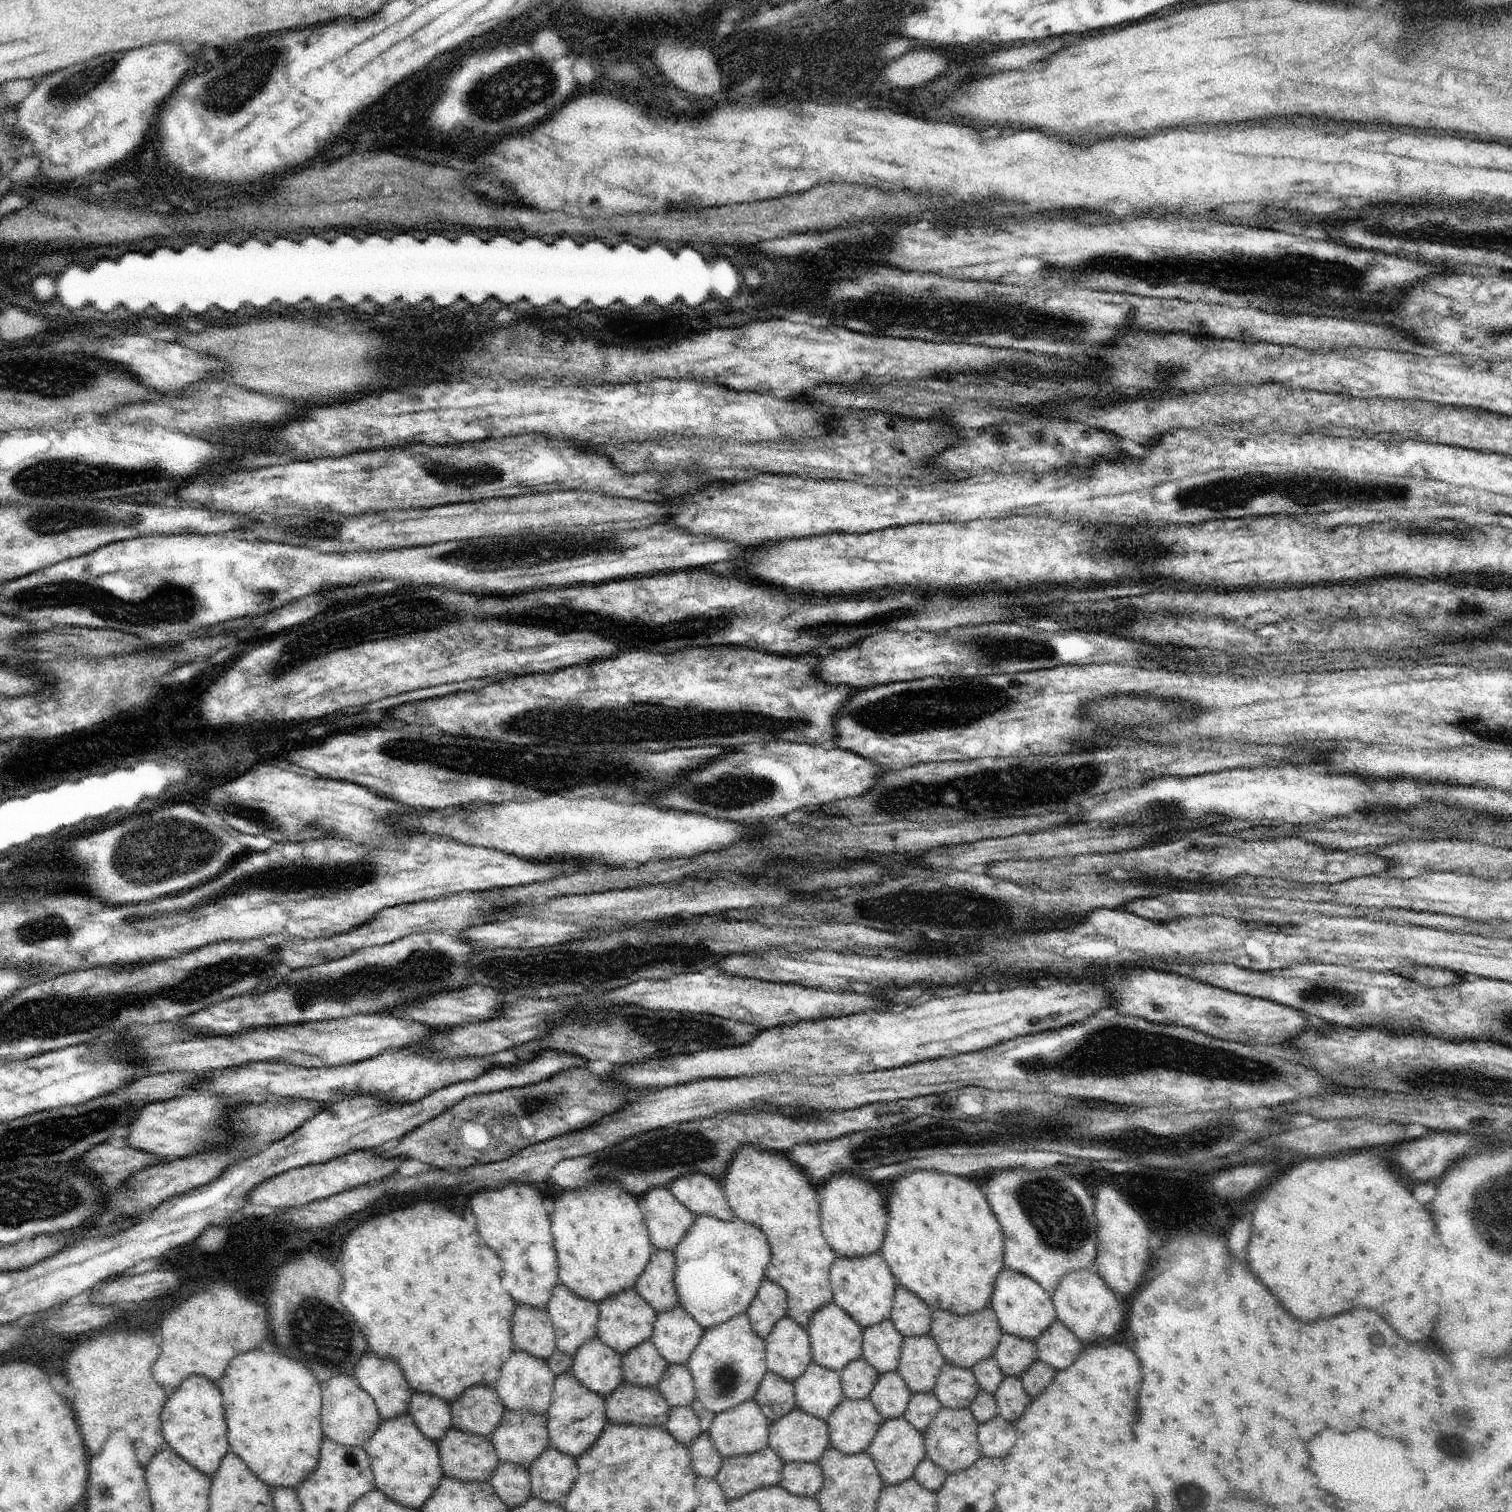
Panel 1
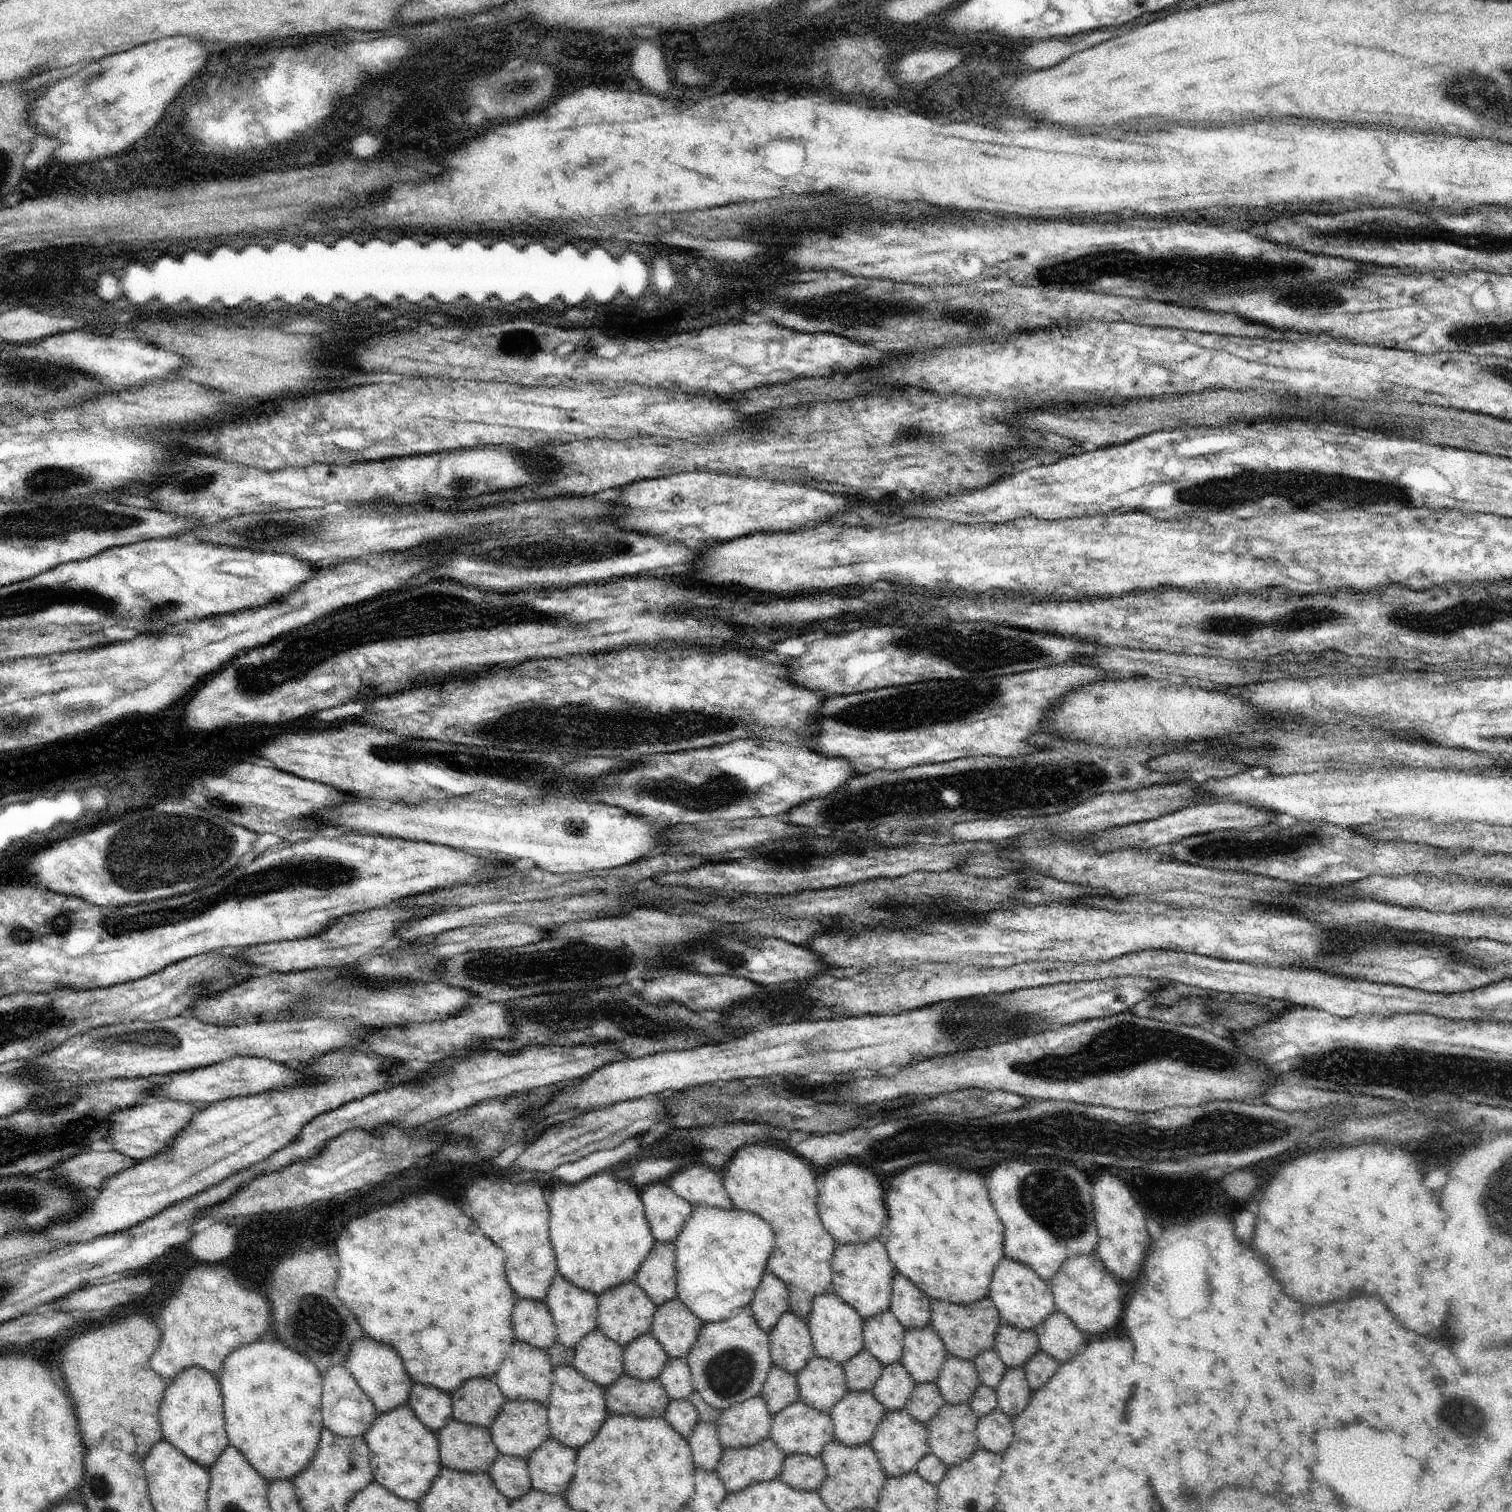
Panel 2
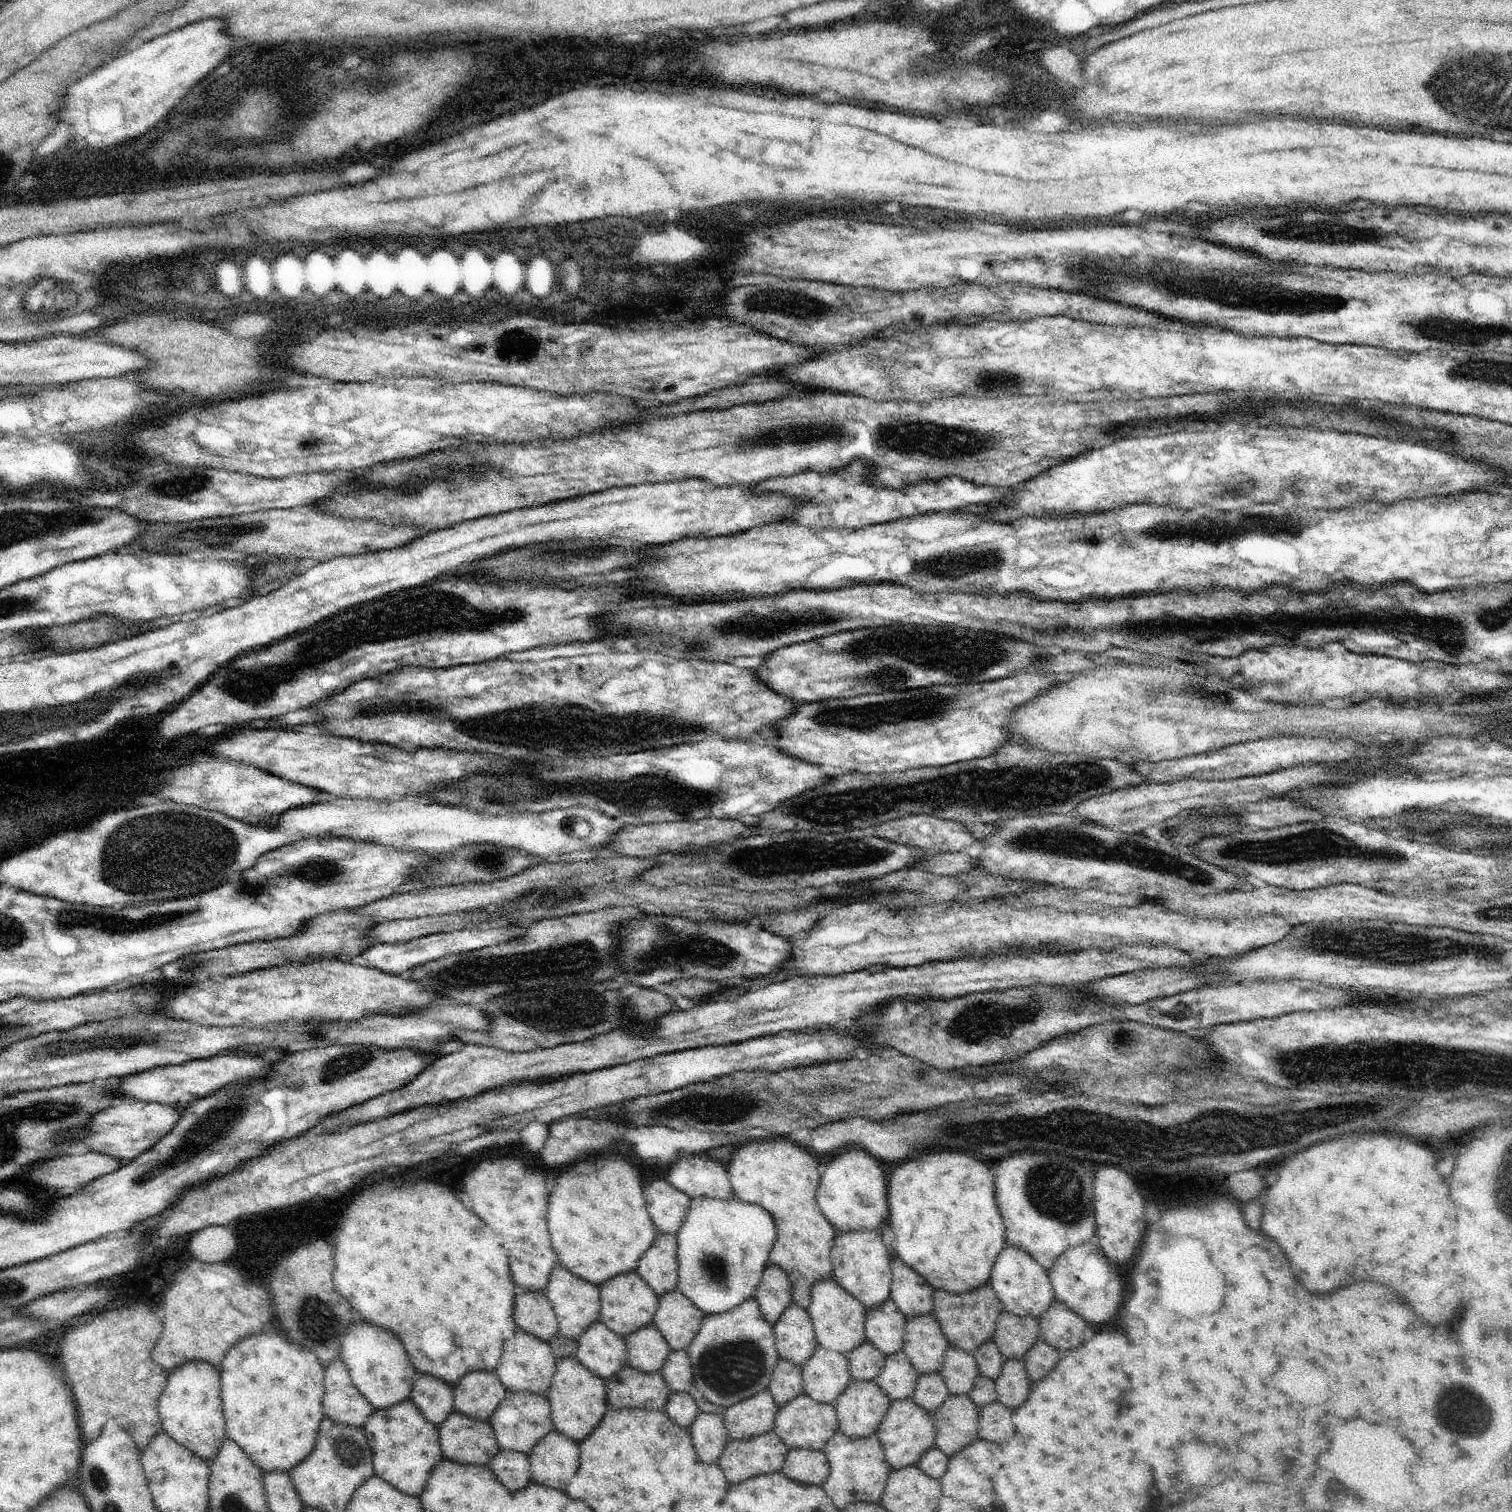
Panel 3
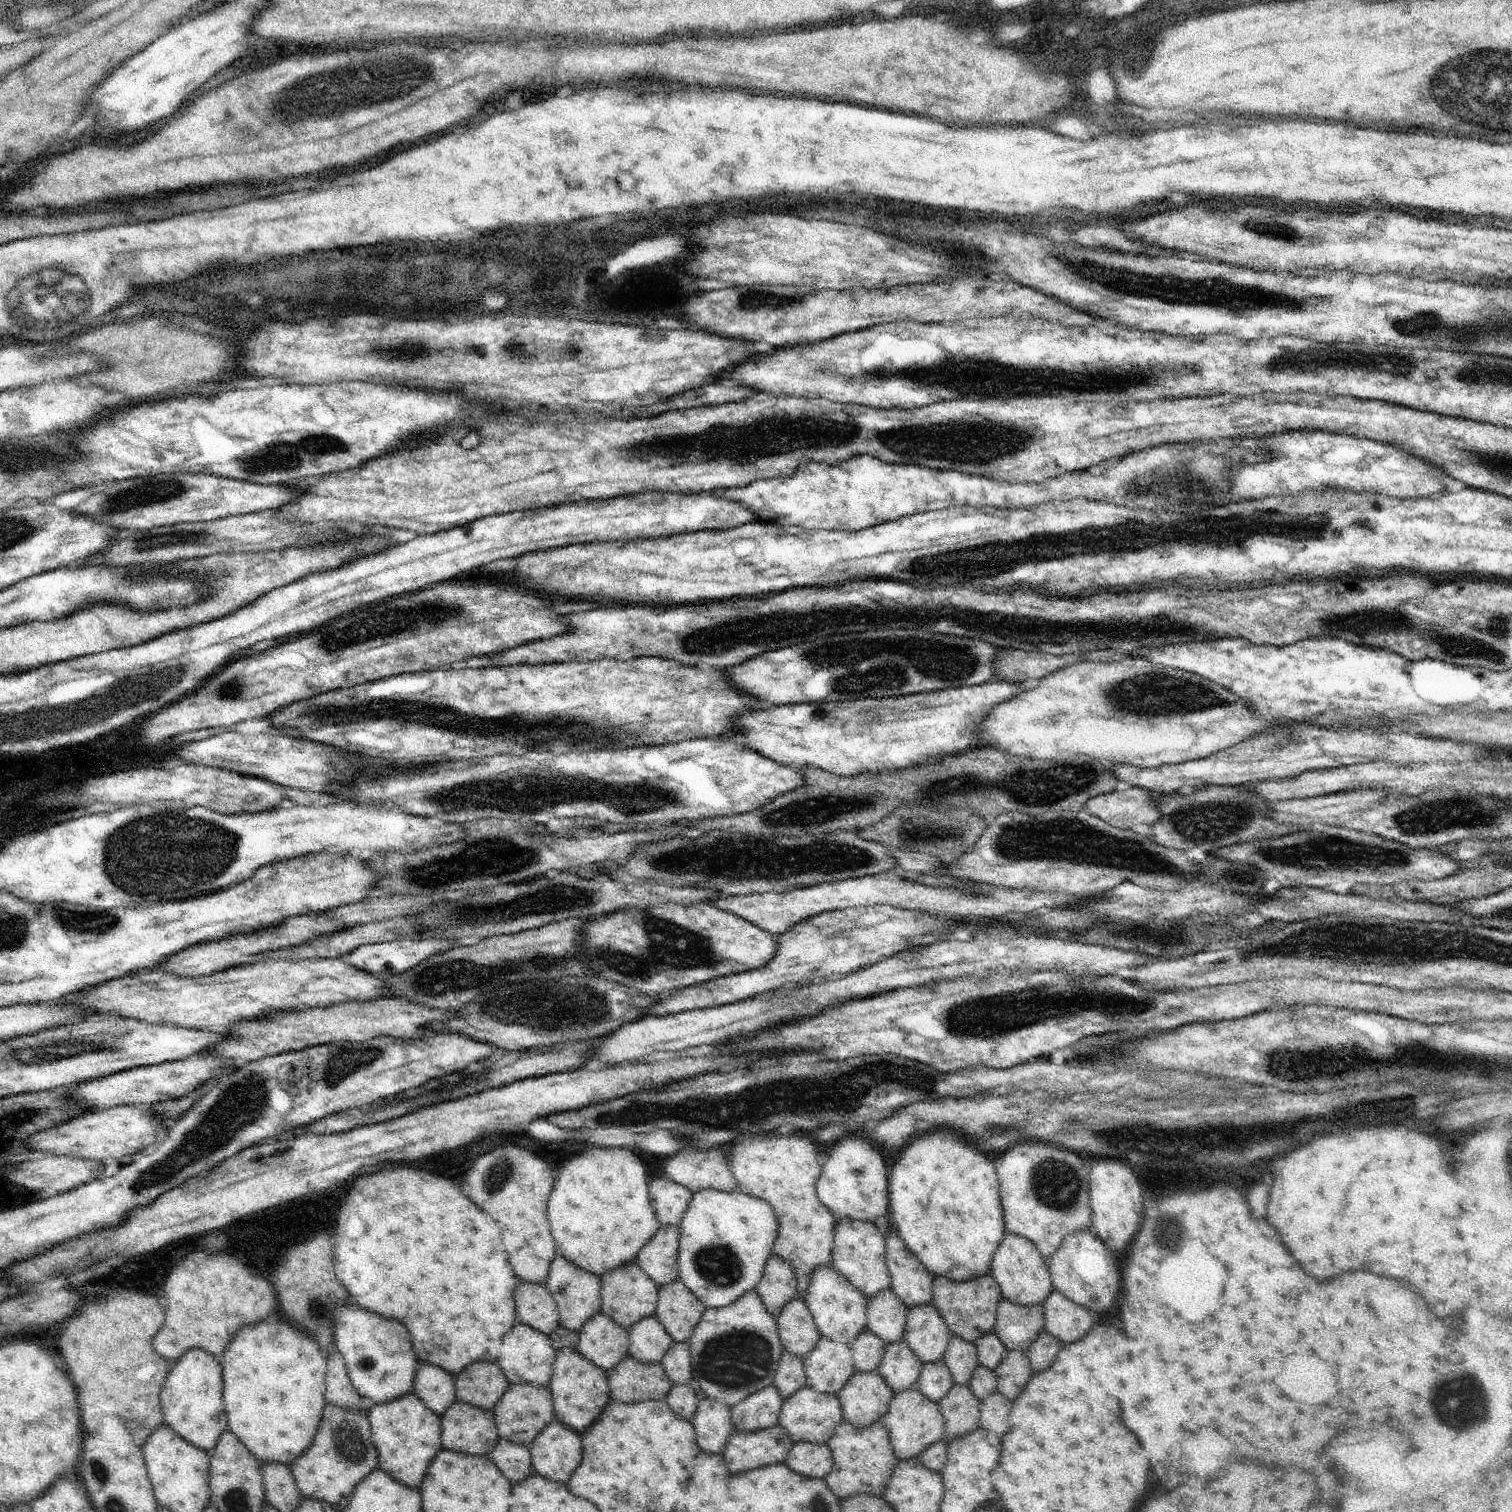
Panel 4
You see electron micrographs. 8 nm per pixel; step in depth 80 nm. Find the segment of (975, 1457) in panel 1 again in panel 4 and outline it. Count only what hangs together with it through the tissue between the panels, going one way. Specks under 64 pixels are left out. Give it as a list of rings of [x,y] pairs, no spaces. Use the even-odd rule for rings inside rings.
[[[956,1383],[948,1394],[939,1400],[945,1420],[945,1433],[942,1440],[947,1444],[956,1437],[965,1437],[979,1426],[981,1400],[967,1384]]]

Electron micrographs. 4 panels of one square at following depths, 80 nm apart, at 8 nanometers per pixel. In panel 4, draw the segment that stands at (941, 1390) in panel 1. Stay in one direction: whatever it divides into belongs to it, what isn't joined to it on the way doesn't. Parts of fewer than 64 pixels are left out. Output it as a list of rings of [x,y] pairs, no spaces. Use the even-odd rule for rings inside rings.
[[[953,1336],[947,1346],[943,1361],[948,1365],[955,1384],[968,1385],[974,1369],[979,1365],[977,1346],[972,1341]]]

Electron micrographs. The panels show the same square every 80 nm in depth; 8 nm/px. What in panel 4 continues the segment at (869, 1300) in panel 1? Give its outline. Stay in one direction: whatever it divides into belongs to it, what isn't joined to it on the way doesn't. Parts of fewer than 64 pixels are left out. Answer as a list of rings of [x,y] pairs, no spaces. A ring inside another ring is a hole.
[[[843,1218],[835,1224],[831,1246],[831,1266],[849,1283],[860,1289],[866,1298],[877,1295],[881,1290],[891,1286],[891,1278],[887,1269],[885,1252],[884,1223],[862,1222],[853,1218]]]

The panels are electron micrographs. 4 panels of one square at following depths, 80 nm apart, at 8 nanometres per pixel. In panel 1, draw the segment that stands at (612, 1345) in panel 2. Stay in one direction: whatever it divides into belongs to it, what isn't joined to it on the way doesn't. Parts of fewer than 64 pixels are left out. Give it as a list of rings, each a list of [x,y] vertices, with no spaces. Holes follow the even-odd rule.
[[[592,1338],[576,1352],[571,1372],[590,1392],[608,1398],[625,1380],[622,1358],[600,1338]]]

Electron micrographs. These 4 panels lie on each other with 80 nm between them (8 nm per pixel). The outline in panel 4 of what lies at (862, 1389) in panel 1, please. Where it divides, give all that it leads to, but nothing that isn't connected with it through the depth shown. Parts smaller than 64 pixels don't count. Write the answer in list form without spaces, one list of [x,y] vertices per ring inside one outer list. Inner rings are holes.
[[[865,1328],[852,1343],[857,1372],[878,1369],[886,1349],[887,1344],[871,1330]]]

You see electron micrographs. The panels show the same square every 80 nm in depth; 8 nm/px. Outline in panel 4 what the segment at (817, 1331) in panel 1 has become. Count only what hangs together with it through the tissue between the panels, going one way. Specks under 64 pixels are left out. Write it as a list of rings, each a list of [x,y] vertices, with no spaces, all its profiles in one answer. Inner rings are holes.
[[[831,1264],[813,1270],[805,1296],[802,1297],[823,1338],[852,1344],[867,1326],[867,1298],[861,1294],[860,1289],[841,1277]]]

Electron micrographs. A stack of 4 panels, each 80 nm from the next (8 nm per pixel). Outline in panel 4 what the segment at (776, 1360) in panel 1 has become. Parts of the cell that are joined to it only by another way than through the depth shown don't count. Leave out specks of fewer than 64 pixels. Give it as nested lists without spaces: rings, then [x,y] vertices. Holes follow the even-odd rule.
[[[800,1295],[784,1306],[777,1316],[777,1325],[783,1350],[802,1360],[823,1338],[805,1299]]]

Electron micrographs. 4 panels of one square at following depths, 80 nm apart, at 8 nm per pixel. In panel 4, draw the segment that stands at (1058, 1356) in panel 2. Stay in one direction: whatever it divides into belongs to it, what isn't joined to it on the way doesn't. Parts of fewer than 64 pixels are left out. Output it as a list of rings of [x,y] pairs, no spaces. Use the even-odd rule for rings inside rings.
[[[1056,1289],[1045,1298],[1043,1307],[1044,1331],[1053,1334],[1064,1345],[1080,1340],[1095,1323],[1094,1314],[1088,1307],[1077,1305]]]

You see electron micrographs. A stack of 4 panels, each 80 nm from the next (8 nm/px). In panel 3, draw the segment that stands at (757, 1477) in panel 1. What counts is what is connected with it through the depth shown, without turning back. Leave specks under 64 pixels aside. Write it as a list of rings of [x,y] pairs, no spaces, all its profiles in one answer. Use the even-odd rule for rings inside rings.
[[[776,1431],[756,1435],[750,1439],[728,1440],[718,1462],[725,1477],[736,1484],[758,1474],[781,1470],[789,1448]]]

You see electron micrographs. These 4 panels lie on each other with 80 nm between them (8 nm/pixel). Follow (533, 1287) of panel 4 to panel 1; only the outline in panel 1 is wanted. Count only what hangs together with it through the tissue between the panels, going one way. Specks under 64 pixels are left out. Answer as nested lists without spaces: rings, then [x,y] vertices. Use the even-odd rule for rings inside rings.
[[[518,1306],[512,1324],[512,1340],[520,1350],[528,1350],[528,1354],[547,1360],[554,1350],[555,1332],[546,1309],[532,1306]]]

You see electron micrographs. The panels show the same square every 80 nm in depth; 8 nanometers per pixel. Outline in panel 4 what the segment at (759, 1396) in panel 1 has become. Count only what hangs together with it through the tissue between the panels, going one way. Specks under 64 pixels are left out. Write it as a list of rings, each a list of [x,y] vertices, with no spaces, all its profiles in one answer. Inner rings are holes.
[[[784,1351],[773,1378],[773,1384],[781,1394],[783,1400],[797,1393],[807,1384],[804,1360],[795,1354]]]

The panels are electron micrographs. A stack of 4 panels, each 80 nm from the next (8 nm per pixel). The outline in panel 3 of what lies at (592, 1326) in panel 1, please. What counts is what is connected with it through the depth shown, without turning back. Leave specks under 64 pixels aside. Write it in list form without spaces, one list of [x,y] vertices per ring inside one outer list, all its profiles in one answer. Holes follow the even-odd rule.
[[[560,1263],[552,1269],[545,1292],[553,1304],[559,1330],[566,1337],[578,1340],[579,1336],[592,1324],[599,1320],[601,1309],[600,1287],[596,1283],[582,1280],[566,1270]]]

